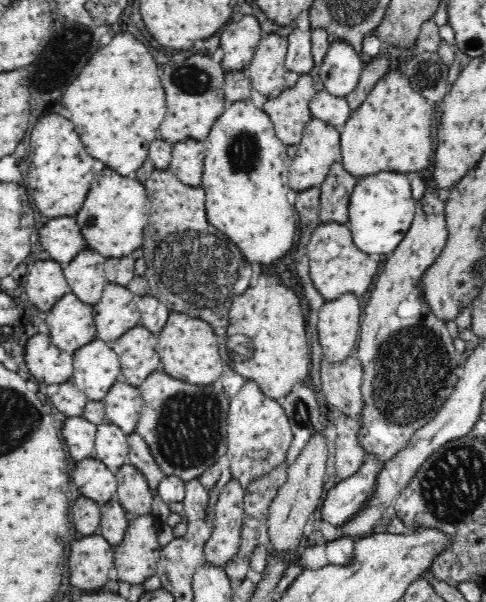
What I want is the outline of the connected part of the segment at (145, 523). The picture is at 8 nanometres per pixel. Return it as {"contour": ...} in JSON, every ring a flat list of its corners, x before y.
{"contour":[[151,512,129,522,127,534,120,545,113,548,119,581,143,584,150,576,156,575,162,551,158,543,162,524]]}

